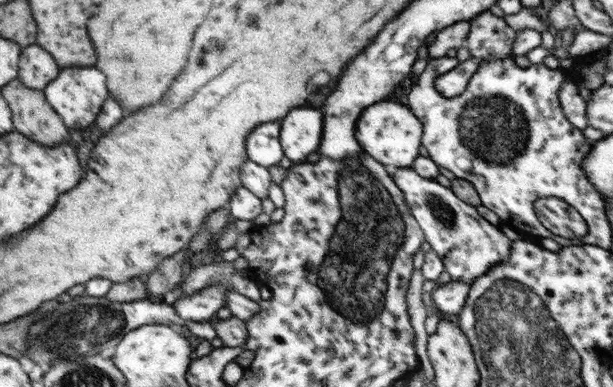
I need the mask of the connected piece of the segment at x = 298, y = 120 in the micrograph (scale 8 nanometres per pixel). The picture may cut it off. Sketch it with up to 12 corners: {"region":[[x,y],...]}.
{"region":[[293,108],[280,120],[283,155],[291,164],[316,152],[324,116]]}

